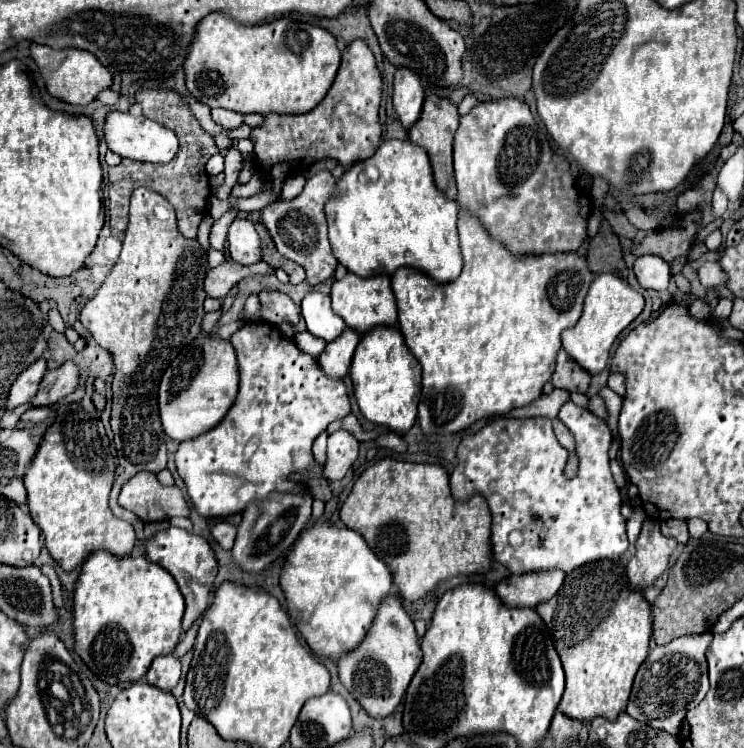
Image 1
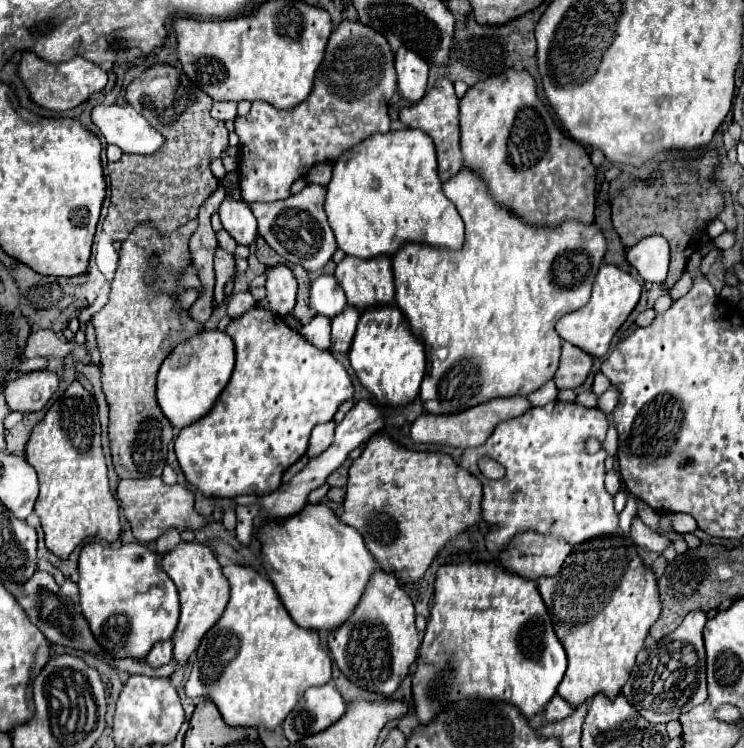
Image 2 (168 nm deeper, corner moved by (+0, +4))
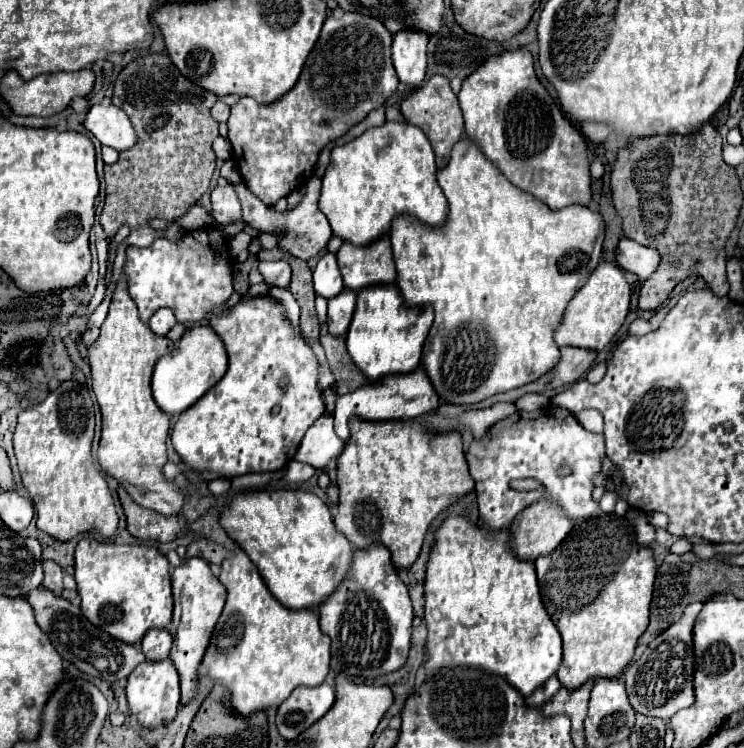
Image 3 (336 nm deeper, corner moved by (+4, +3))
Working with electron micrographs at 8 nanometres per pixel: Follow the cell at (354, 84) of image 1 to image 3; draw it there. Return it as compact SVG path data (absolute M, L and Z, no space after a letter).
M344 12L342 16L330 16L326 18L320 38L314 44L312 52L308 54L302 74L296 86L288 92L288 96L284 94L282 98L270 104L258 104L254 98L244 96L232 106L228 118L230 128L228 140L232 142L234 148L232 158L238 164L244 184L266 206L276 204L280 198L286 198L292 190L304 186L306 180L312 176L320 150L326 144L332 144L338 138L342 138L352 126L362 122L370 110L380 108L384 100L394 94L398 86L398 76L392 66L390 46L392 46L392 34L376 18L354 12Z

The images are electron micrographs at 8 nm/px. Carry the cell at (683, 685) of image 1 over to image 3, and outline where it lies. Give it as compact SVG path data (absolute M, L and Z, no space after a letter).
M700 602L686 606L682 618L678 622L674 622L658 638L654 638L648 644L642 658L624 672L630 704L636 712L640 712L644 716L658 716L658 718L670 720L678 710L688 708L694 702L694 690L692 690L692 678L694 678L692 626L694 626L700 610L702 610Z

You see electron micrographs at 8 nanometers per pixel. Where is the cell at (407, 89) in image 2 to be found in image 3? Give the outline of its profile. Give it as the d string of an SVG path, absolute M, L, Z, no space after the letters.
M400 30L394 34L392 60L400 82L416 88L426 76L426 44L428 36L420 30Z

